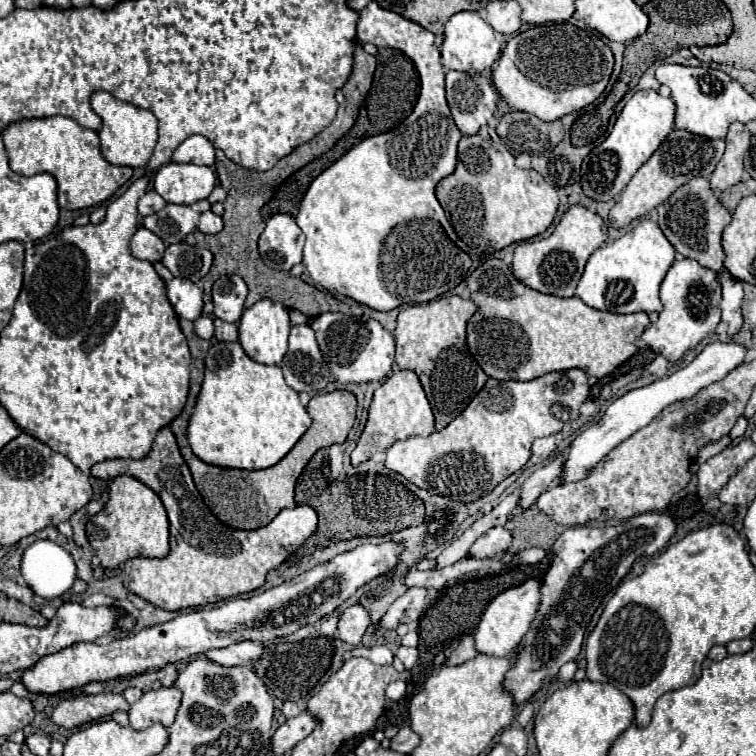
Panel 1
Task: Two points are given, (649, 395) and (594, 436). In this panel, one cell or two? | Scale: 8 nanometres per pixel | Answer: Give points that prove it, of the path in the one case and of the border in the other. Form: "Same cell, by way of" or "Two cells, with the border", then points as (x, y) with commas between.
Same cell, by way of (603, 431)

